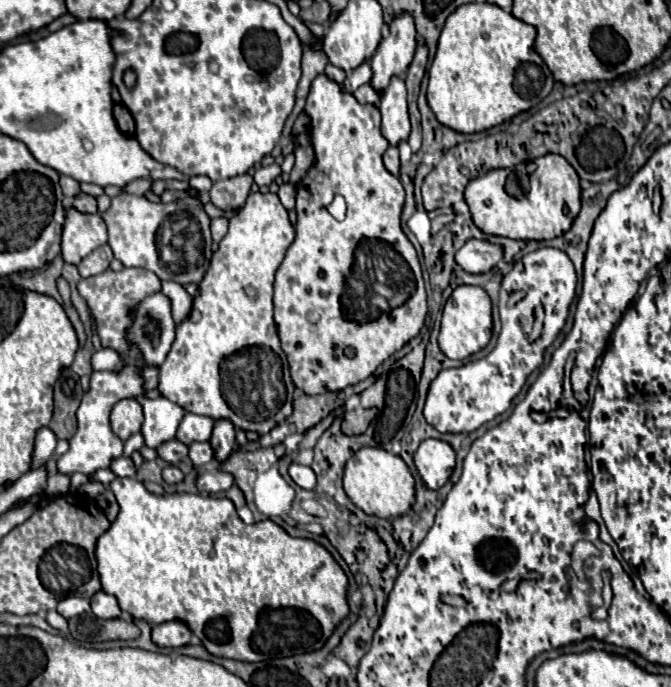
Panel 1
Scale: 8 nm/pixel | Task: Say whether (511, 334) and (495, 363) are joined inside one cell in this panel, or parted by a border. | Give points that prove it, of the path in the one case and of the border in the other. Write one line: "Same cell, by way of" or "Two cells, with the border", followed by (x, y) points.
Same cell, by way of (505, 347)

